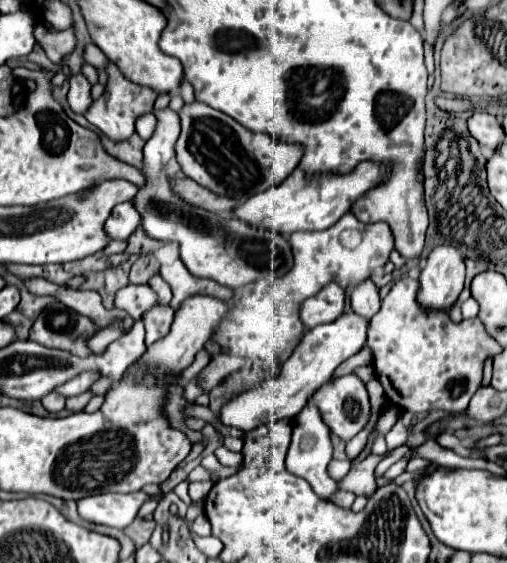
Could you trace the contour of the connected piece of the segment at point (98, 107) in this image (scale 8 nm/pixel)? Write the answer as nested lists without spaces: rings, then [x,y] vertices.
[[[109,64],[107,74],[109,74],[109,82],[107,82],[105,94],[97,102],[93,102],[93,106],[89,108],[85,118],[93,126],[97,126],[109,140],[123,142],[123,140],[129,140],[135,134],[135,120],[137,120],[137,116],[147,114],[147,112],[153,110],[153,102],[155,102],[157,94],[151,88],[137,86],[137,84],[129,82],[127,78],[123,78],[123,74],[119,72],[119,68],[115,64]]]

